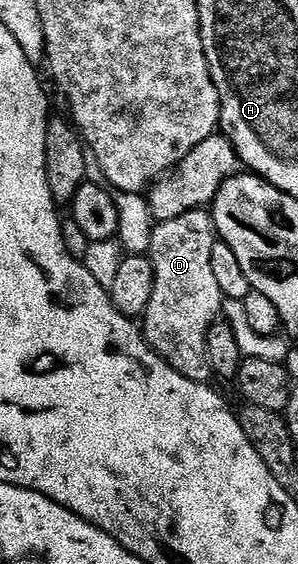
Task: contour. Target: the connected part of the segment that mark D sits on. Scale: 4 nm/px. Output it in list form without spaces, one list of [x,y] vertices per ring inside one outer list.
[[[206,208],[194,209],[185,215],[177,215],[177,219],[158,222],[152,231],[152,243],[149,258],[155,278],[153,293],[149,298],[147,309],[141,316],[143,337],[166,361],[185,379],[202,381],[212,380],[213,374],[210,359],[207,357],[207,336],[211,325],[220,320],[223,312],[224,295],[217,283],[217,275],[209,262],[213,259],[213,243],[217,239],[215,221]]]

